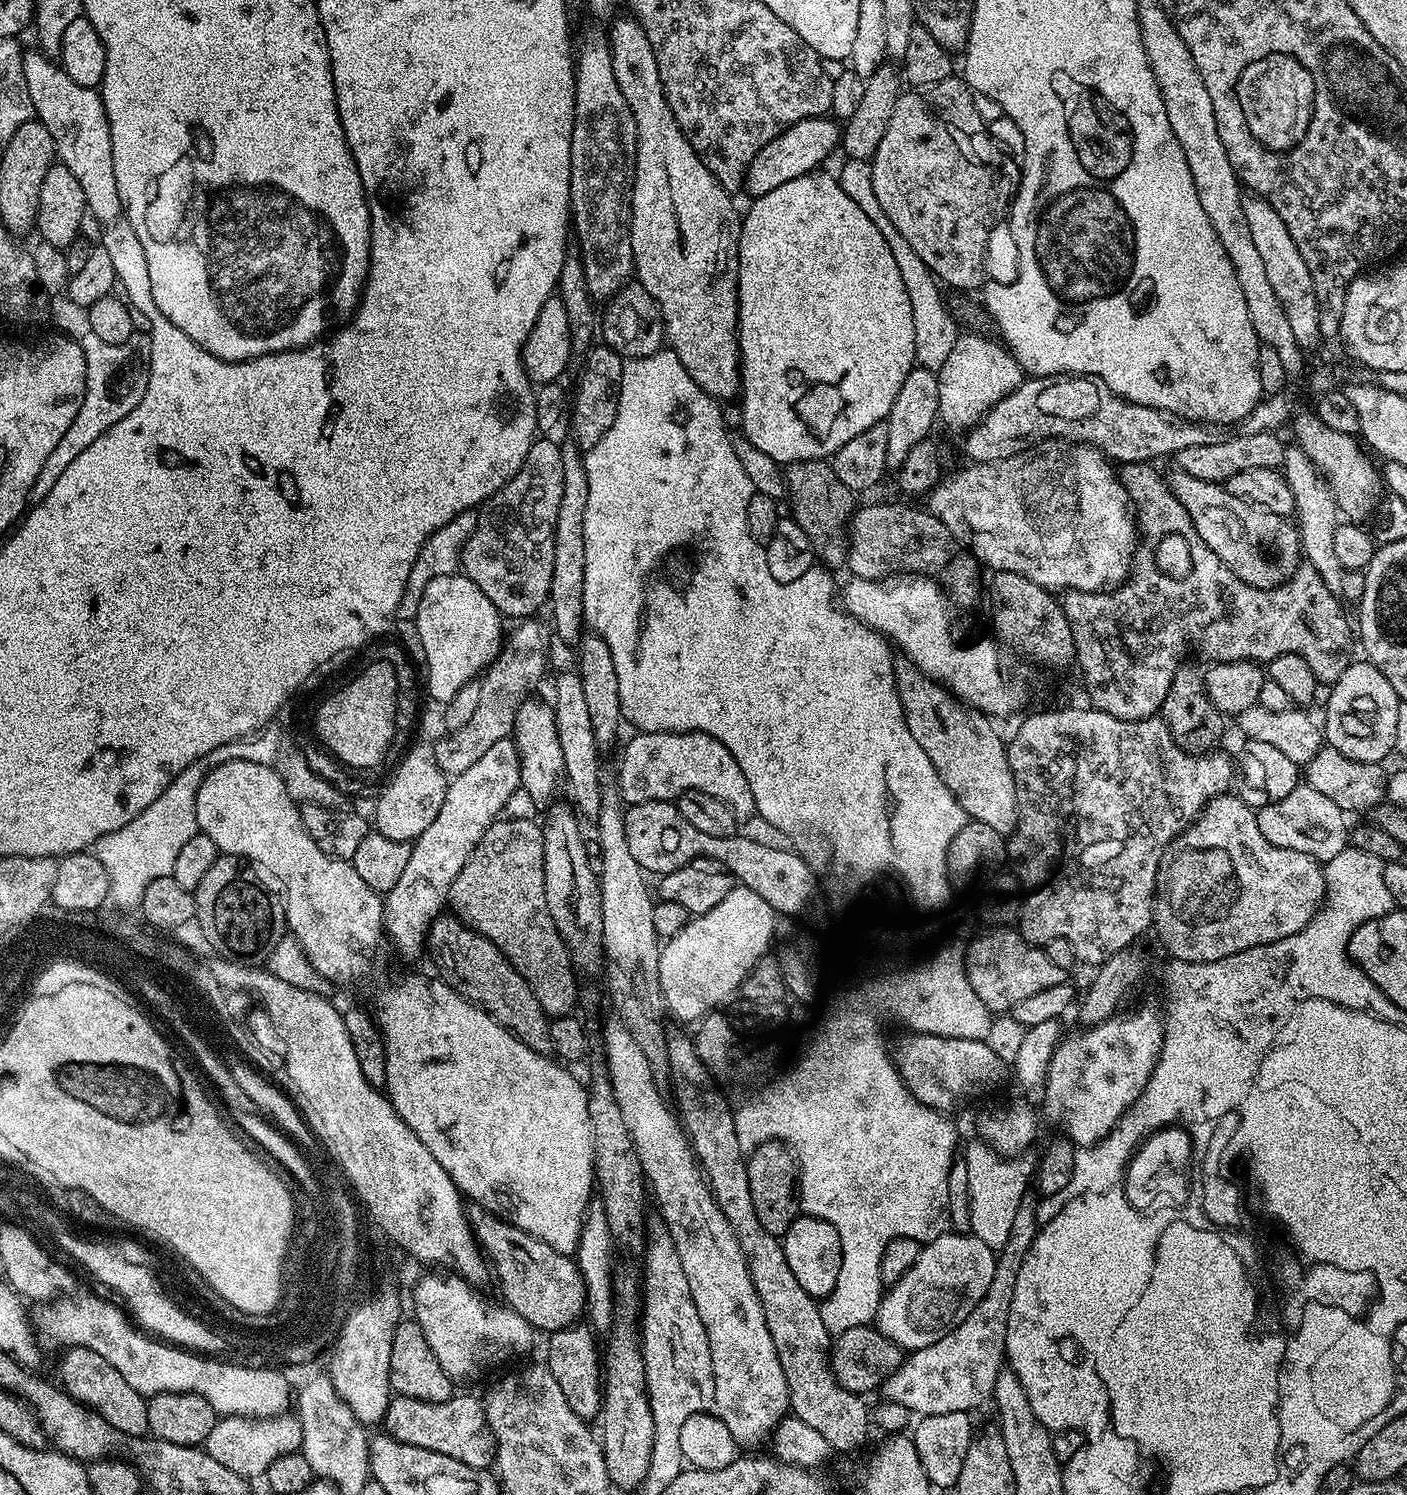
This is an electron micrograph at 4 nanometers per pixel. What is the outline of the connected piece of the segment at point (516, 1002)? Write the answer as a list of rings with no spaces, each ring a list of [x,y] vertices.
[[[440,914],[433,921],[428,931],[426,941],[426,952],[436,963],[439,979],[449,984],[456,993],[464,996],[471,1004],[476,1004],[484,1012],[488,1012],[508,1031],[513,1032],[523,1044],[530,1046],[530,1050],[541,1054],[552,1052],[552,1043],[550,1042],[550,1030],[548,1029],[550,1018],[542,1010],[542,1006],[538,1002],[538,998],[534,994],[534,990],[530,990],[530,986],[526,982],[526,978],[522,978],[522,974],[518,974],[518,970],[514,970],[514,966],[502,954],[502,950],[498,950],[498,946],[494,946],[494,942],[490,942],[490,938],[486,938],[482,934],[478,934],[472,928],[467,928],[462,921],[451,914]]]

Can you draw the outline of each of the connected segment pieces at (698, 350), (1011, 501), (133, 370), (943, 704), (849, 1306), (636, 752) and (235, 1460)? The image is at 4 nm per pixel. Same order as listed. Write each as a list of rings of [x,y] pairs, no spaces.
[[[631,14],[617,15],[611,21],[612,29],[606,32],[608,45],[612,51],[612,65],[614,66],[614,78],[618,78],[618,88],[622,90],[622,96],[626,98],[626,104],[632,108],[634,122],[636,123],[636,177],[632,183],[632,217],[630,218],[630,246],[634,254],[634,276],[635,279],[647,290],[658,302],[660,313],[664,319],[664,335],[672,351],[678,354],[682,366],[686,366],[686,374],[694,378],[694,382],[717,402],[724,400],[735,401],[740,390],[740,337],[738,329],[740,326],[740,299],[738,298],[738,270],[740,269],[740,225],[742,223],[741,213],[736,213],[736,204],[733,197],[706,170],[702,158],[690,146],[690,142],[684,136],[684,131],[678,126],[674,118],[674,110],[670,110],[670,102],[664,93],[662,78],[658,74],[658,58],[654,58],[654,46],[650,46],[650,38],[646,38],[646,30],[642,30],[636,17]]]
[[[1042,440],[1039,444],[1034,444],[1010,458],[1002,458],[998,462],[989,464],[969,463],[967,467],[961,472],[954,473],[953,476],[945,475],[940,483],[927,493],[926,508],[955,534],[957,540],[966,542],[972,555],[985,569],[992,572],[1022,574],[1030,578],[1030,582],[1038,582],[1038,586],[1043,588],[1049,590],[1060,588],[1059,590],[1073,592],[1103,592],[1129,579],[1130,569],[1134,564],[1134,553],[1138,547],[1138,525],[1134,515],[1134,505],[1128,499],[1128,492],[1122,486],[1113,461],[1109,460],[1103,452],[1089,444],[1076,444],[1072,440]]]
[[[84,334],[79,337],[80,345],[86,354],[86,390],[84,391],[84,401],[78,410],[78,418],[70,422],[70,430],[62,434],[62,442],[54,446],[50,458],[42,466],[42,474],[32,487],[31,499],[38,501],[46,494],[50,494],[50,489],[54,482],[66,471],[66,466],[86,450],[93,442],[102,438],[114,422],[126,418],[138,402],[142,402],[142,394],[146,394],[146,382],[150,374],[150,352],[152,351],[152,341],[147,335],[133,334],[126,342],[121,344],[111,344],[102,342],[102,338],[91,334]]]
[[[897,659],[894,667],[896,693],[902,702],[906,726],[910,726],[910,734],[922,746],[926,758],[934,762],[938,778],[946,782],[946,790],[954,794],[969,820],[991,826],[1005,838],[1011,836],[1018,822],[1018,798],[1005,737],[996,733],[992,725],[995,723],[985,713],[957,700],[911,660]]]
[[[848,1240],[848,1244],[842,1244],[838,1281],[831,1294],[819,1303],[823,1325],[831,1335],[837,1336],[856,1326],[869,1325],[875,1319],[884,1293],[880,1268],[884,1252],[880,1248],[880,1240],[872,1240],[872,1248],[868,1248],[868,1240]]]
[[[641,732],[633,737],[620,756],[618,791],[625,805],[665,799],[664,772],[688,772],[687,787],[693,792],[714,794],[718,802],[726,802],[737,821],[756,816],[750,782],[746,782],[746,774],[734,762],[734,754],[718,738],[701,732]]]
[[[228,1414],[217,1419],[216,1425],[210,1430],[206,1451],[210,1458],[214,1458],[227,1469],[234,1470],[234,1474],[253,1478],[252,1476],[263,1477],[268,1467],[284,1453],[299,1452],[301,1442],[302,1426],[295,1415],[281,1414],[253,1418]]]

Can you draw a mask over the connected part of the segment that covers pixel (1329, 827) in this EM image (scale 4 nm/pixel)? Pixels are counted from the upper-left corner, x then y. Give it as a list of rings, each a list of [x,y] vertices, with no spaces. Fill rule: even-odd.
[[[1302,782],[1286,798],[1273,804],[1264,804],[1255,809],[1258,830],[1266,842],[1274,842],[1274,846],[1301,852],[1312,856],[1315,860],[1327,862],[1350,844],[1350,824],[1347,824],[1346,813],[1339,808],[1326,794],[1314,790],[1306,782]]]

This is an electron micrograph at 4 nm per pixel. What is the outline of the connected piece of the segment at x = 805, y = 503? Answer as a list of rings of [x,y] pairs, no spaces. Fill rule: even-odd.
[[[827,459],[823,460],[799,460],[796,464],[787,465],[786,468],[786,500],[792,503],[792,512],[790,512],[791,519],[795,520],[798,526],[802,526],[802,530],[806,530],[806,534],[810,538],[810,546],[816,552],[817,561],[821,565],[827,566],[829,569],[837,570],[836,568],[843,569],[848,562],[848,530],[852,523],[852,514],[858,507],[857,493],[851,492],[841,480],[838,479],[838,474],[834,474],[831,463]]]

